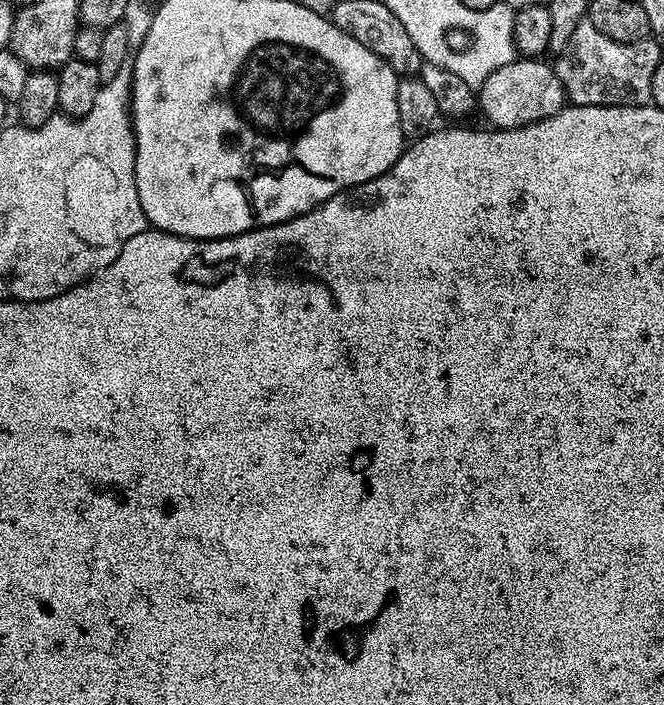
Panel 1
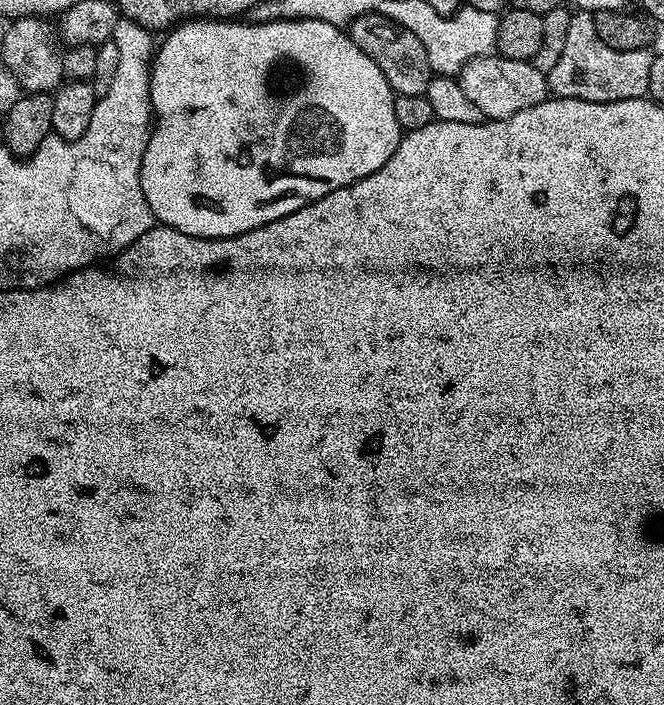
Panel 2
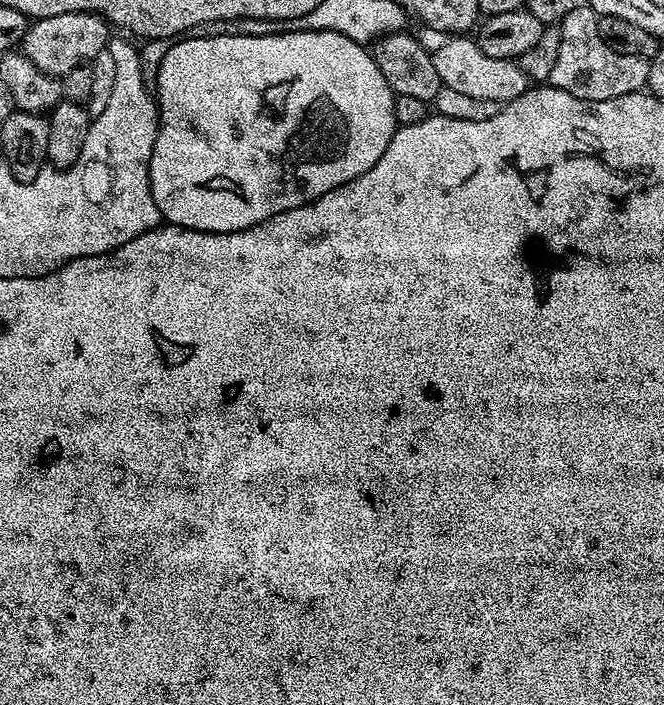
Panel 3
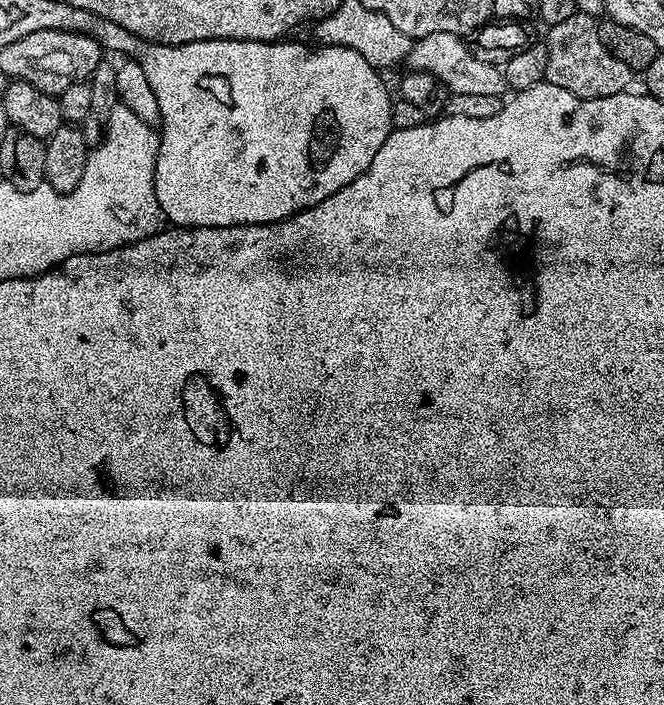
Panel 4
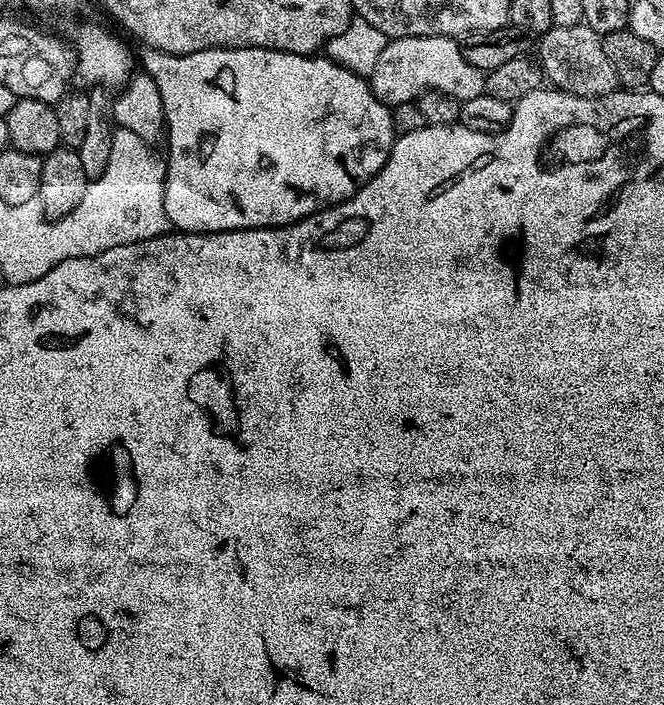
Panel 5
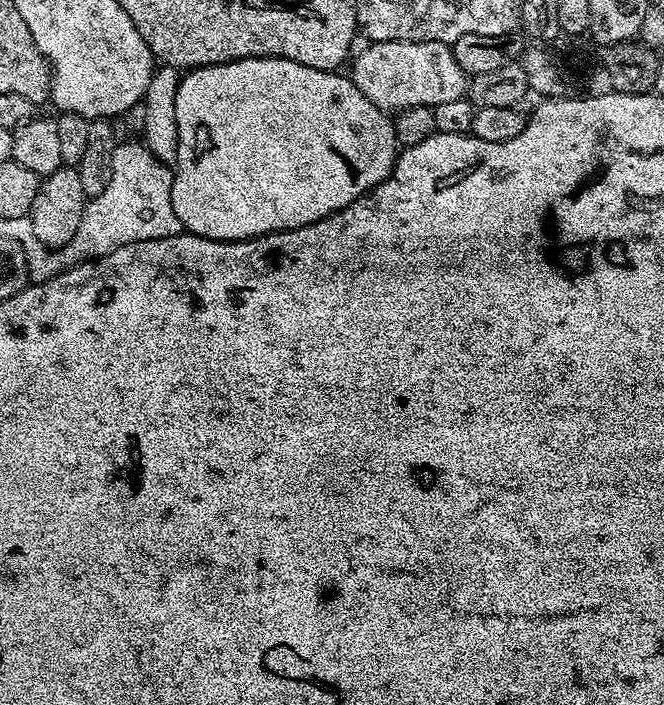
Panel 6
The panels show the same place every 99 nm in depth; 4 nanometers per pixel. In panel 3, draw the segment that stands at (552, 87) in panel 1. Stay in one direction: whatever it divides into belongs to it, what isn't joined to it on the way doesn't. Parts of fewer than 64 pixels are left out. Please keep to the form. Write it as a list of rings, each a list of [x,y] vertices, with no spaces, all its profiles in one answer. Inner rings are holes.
[[[456,34],[445,39],[444,45],[432,52],[432,61],[438,70],[438,78],[443,87],[459,90],[461,94],[466,94],[470,98],[486,98],[503,106],[517,100],[530,87],[528,75],[517,61],[490,58],[490,54],[482,54],[475,39],[464,34]]]

